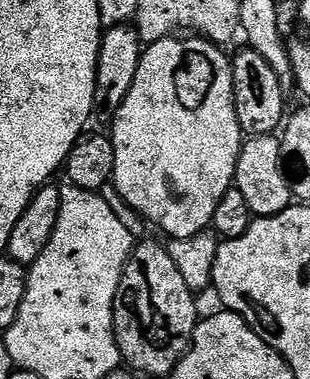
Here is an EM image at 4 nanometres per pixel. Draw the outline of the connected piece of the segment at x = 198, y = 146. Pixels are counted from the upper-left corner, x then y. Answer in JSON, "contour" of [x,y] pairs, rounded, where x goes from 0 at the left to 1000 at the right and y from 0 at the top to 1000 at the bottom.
{"contour":[[[552,95],[513,111],[481,113],[458,135],[452,179],[439,179],[439,211],[426,211],[426,232],[413,243],[400,274],[387,274],[381,298],[361,314],[361,330],[368,330],[368,354],[361,351],[368,377],[365,499],[381,499],[384,517],[439,562],[487,575],[552,631],[632,623],[645,609],[668,604],[687,588],[697,538],[710,538],[710,517],[723,517],[723,507],[735,507],[758,488],[755,456],[768,441],[768,414],[781,398],[787,356],[755,282],[748,164],[735,142],[729,153],[729,142],[716,132],[726,129],[713,119],[668,111],[648,95]]]}

